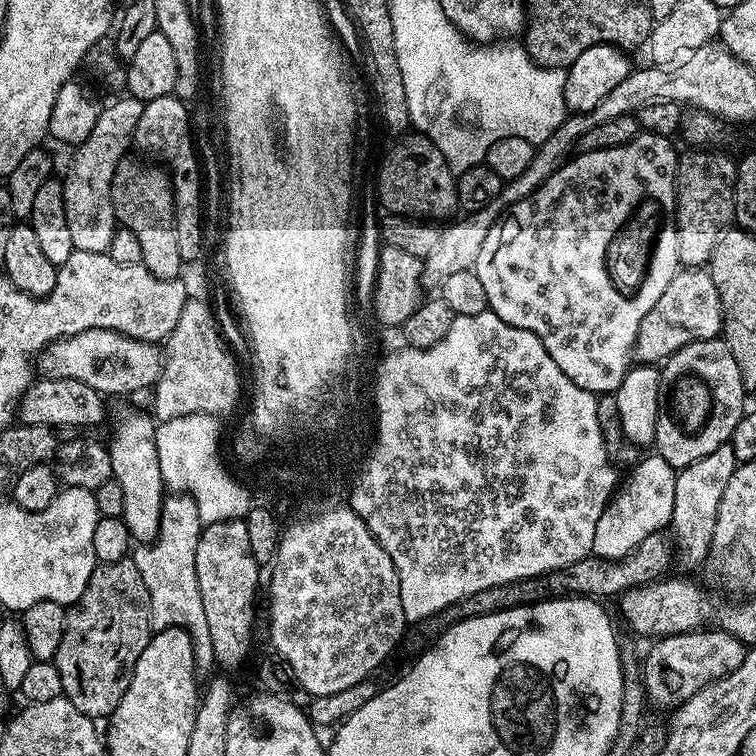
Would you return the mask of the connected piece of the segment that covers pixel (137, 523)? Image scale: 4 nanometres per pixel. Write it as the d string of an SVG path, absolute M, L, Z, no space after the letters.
M147 411L128 412L116 424L112 432L112 440L108 444L108 453L112 463L112 479L122 486L122 519L130 530L133 541L151 542L155 540L160 529L160 515L166 495L166 485L162 478L162 470L158 466L158 450L156 449L156 425Z

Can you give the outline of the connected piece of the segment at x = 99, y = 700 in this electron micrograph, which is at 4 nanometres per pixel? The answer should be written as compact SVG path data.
M131 558L109 564L97 563L82 598L78 598L67 609L67 613L62 642L58 642L54 657L58 675L62 677L63 696L82 714L93 718L107 718L116 709L118 702L122 702L122 694L126 694L126 686L130 686L134 666L138 658L142 658L142 650L146 650L154 631L150 594L146 590L146 582L142 582L142 574L138 574L136 563Z

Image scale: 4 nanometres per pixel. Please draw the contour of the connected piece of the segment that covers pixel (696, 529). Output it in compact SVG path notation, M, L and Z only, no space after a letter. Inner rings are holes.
M731 443L718 446L718 450L690 462L690 466L679 469L674 486L674 508L670 521L670 532L674 545L674 564L677 569L696 568L705 563L714 538L714 526L718 518L718 502L722 502L722 490L734 474L737 462Z

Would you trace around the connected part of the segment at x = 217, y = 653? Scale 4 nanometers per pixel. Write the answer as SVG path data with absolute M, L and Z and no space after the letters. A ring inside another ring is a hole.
M243 518L205 523L200 529L198 554L194 554L198 590L210 625L214 658L221 669L240 668L252 652L252 627L256 624L256 591L261 591L262 566L250 554L250 534Z

